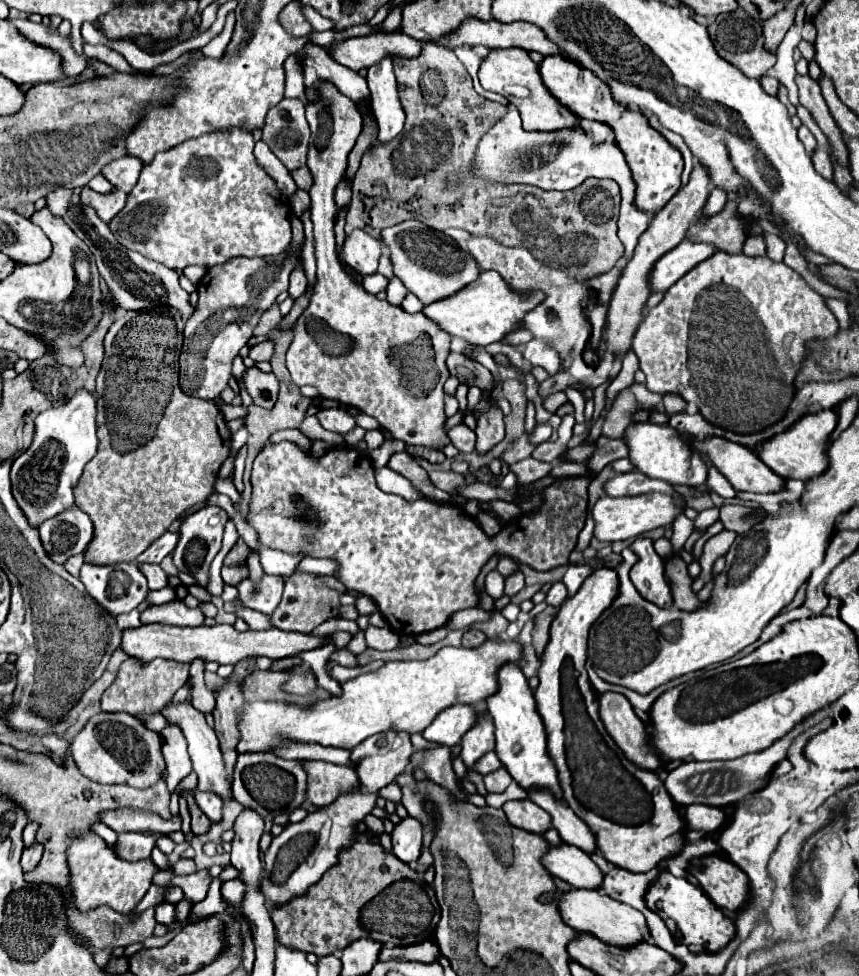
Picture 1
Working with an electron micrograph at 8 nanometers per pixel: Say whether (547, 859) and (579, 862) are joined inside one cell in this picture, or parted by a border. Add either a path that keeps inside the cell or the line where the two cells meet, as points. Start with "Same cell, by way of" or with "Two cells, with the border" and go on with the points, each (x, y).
Same cell, by way of (563, 857)

